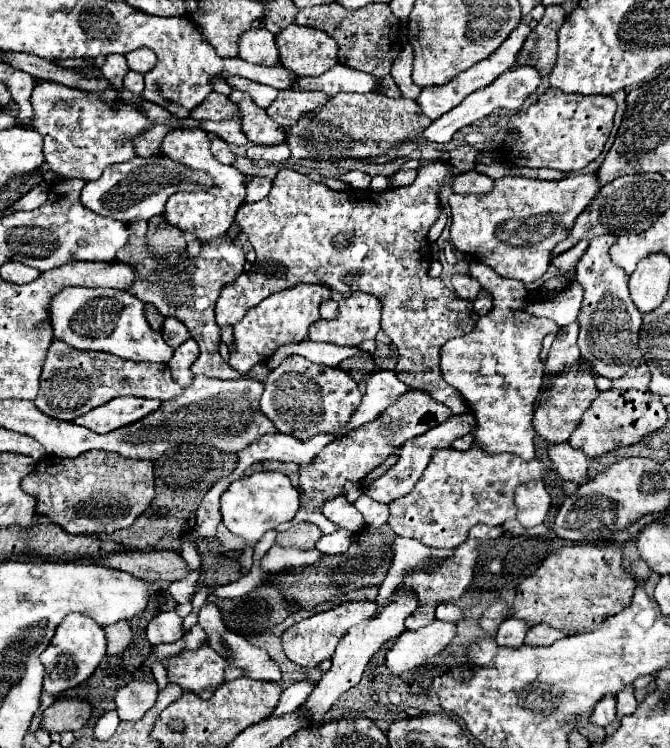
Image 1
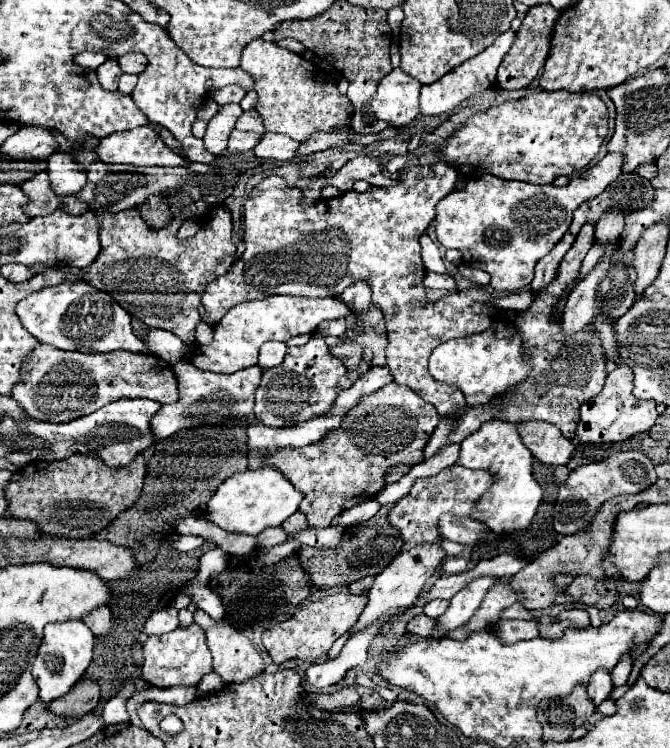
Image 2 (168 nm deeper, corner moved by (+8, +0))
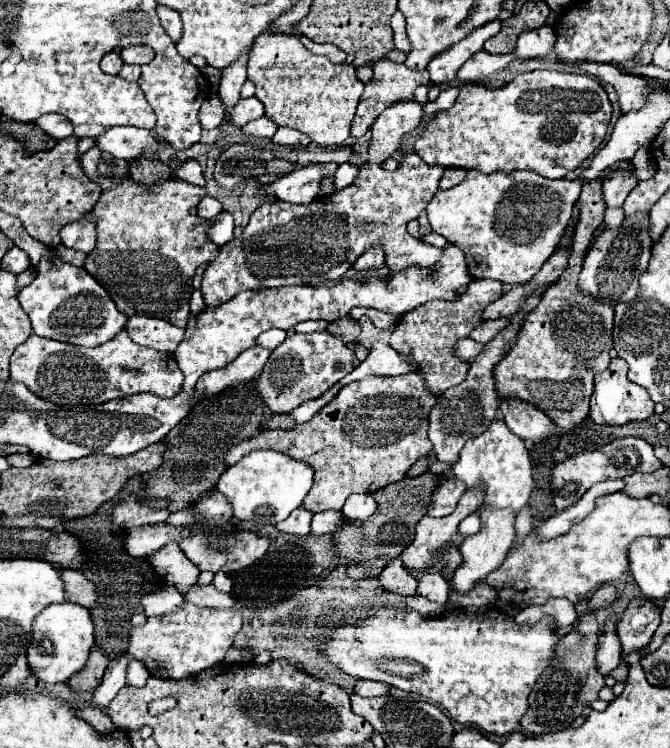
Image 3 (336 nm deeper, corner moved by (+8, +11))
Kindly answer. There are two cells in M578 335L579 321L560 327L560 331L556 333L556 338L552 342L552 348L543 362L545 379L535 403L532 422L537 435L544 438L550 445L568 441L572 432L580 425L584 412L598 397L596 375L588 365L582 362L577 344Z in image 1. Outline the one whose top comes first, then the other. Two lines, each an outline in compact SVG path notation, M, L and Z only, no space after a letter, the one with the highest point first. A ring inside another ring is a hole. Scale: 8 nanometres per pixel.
M579 321L560 327L543 362L545 375L555 376L582 362L578 349Z
M583 362L555 376L545 375L532 420L537 435L550 445L568 441L572 432L580 425L584 412L598 397L599 390L596 389L595 378L595 372Z

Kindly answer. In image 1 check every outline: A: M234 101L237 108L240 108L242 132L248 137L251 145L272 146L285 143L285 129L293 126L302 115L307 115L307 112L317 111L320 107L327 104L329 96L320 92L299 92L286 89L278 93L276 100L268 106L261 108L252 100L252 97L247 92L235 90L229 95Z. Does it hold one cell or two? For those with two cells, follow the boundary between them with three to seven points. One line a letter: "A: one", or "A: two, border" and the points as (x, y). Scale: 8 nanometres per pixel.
A: two, border (265, 108), (265, 111), (285, 128)

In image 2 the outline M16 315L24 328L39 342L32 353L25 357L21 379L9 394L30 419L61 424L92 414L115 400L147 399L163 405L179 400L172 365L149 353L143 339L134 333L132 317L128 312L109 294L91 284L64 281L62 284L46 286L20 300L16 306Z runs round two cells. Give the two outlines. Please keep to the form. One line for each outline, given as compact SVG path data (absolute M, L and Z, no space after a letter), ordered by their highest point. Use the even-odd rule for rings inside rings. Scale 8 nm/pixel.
M83 281L46 286L16 306L16 315L21 324L42 344L55 346L64 351L85 353L111 353L114 350L149 354L143 339L138 338L131 325L132 317L114 301L109 294L102 292Z
M38 343L25 357L21 379L9 396L33 420L61 424L86 416L106 404L121 399L147 399L159 404L179 400L178 384L172 365L151 353L114 350L111 353L64 351Z

